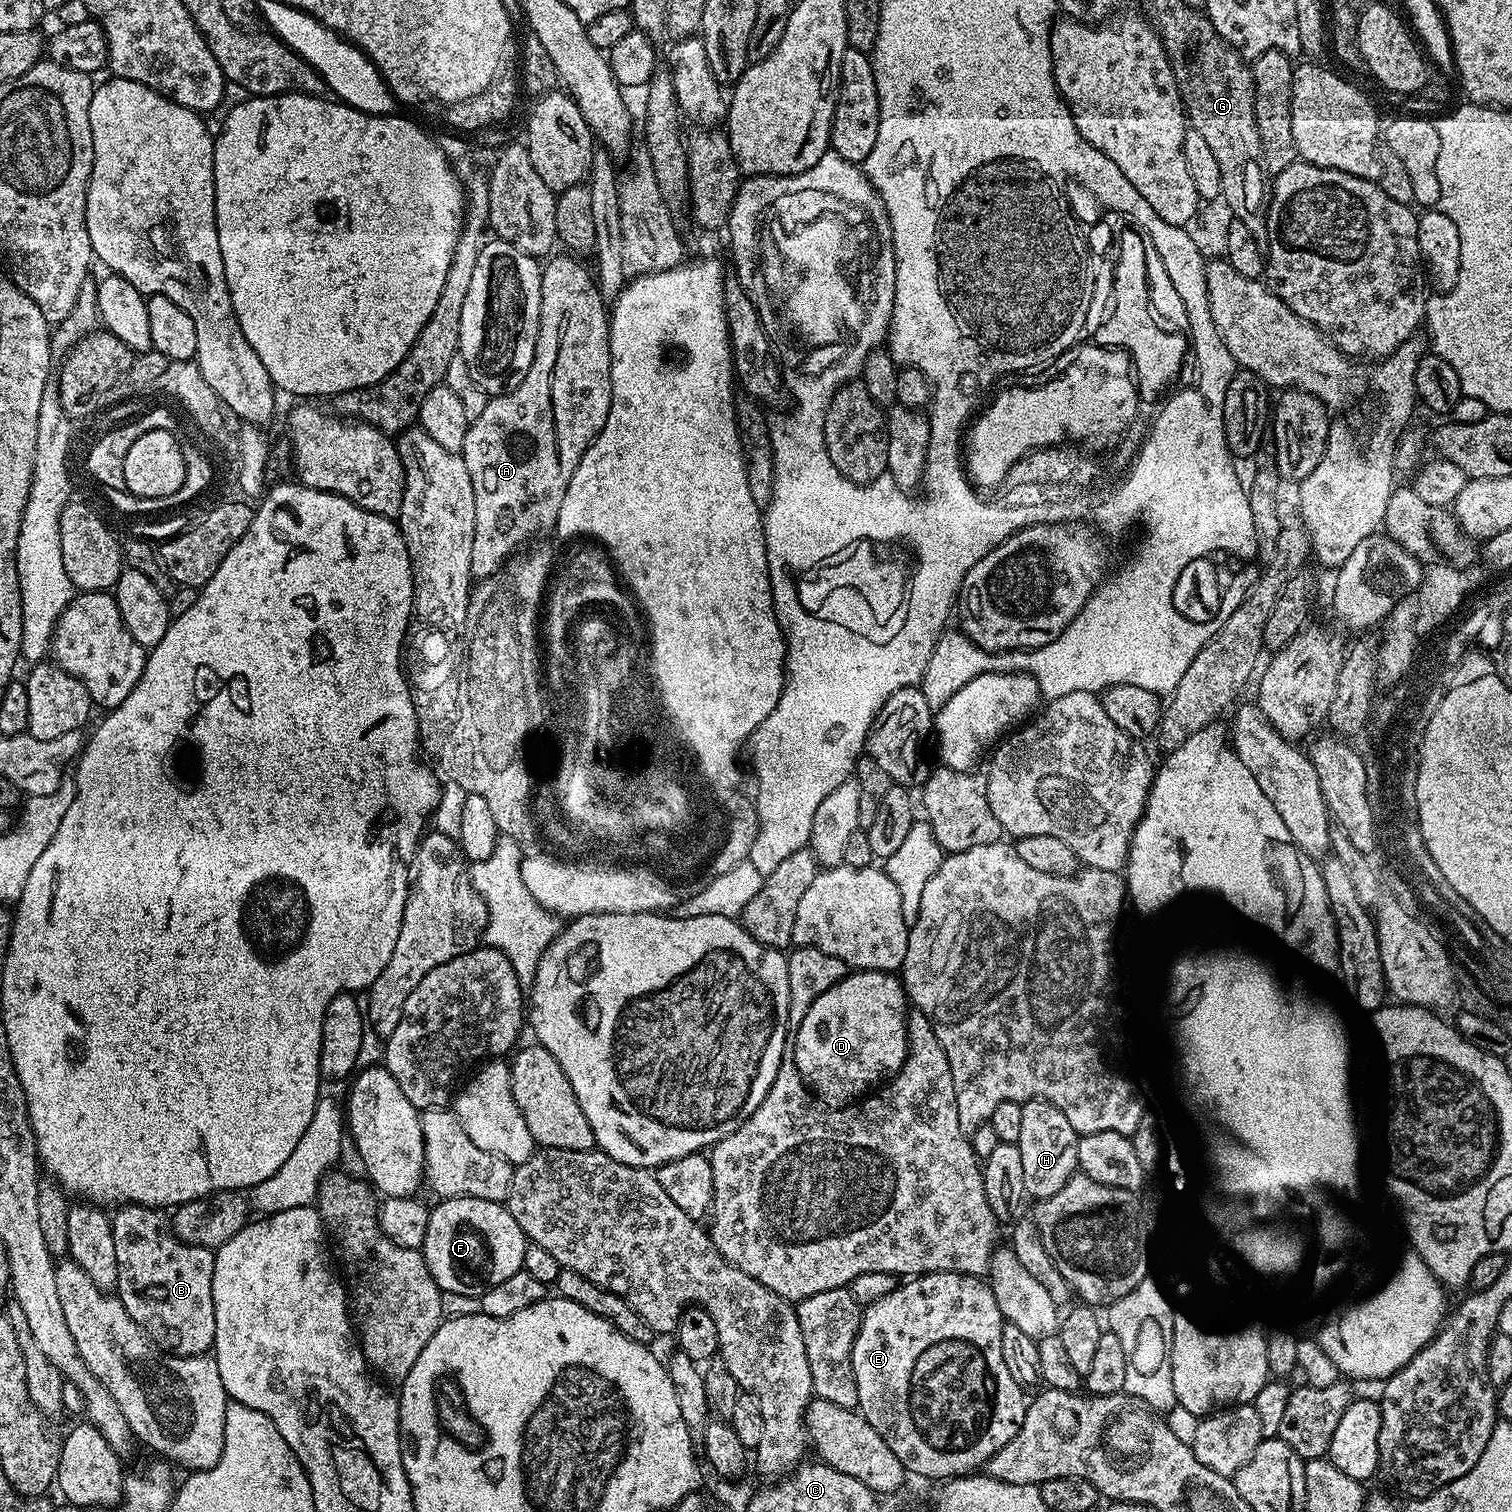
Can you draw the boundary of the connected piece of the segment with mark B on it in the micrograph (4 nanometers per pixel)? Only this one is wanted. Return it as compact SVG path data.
M126 1204L115 1209L111 1217L114 1234L114 1258L118 1258L118 1282L114 1292L126 1306L126 1314L138 1322L138 1326L156 1347L174 1356L202 1356L215 1345L214 1338L214 1262L213 1249L183 1244L176 1239L170 1220L161 1209L147 1208L141 1204Z

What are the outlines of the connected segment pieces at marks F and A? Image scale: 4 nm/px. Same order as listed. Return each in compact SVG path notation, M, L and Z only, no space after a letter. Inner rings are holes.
M469 1196L447 1197L429 1211L426 1238L420 1249L443 1293L479 1297L523 1269L528 1239L507 1205Z
M553 255L540 274L540 329L534 362L530 362L526 378L511 392L491 397L486 410L471 420L466 430L462 455L466 470L470 470L470 482L474 482L474 550L470 550L470 570L476 578L499 572L513 554L527 545L527 540L555 525L562 498L566 498L566 486L570 486L582 454L610 414L610 312L595 275L589 269L587 272L575 255L563 255Z

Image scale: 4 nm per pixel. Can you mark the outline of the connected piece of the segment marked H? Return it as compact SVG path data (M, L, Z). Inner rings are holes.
M1026 1100L1020 1105L1020 1109L1022 1110L1022 1126L1018 1133L1018 1142L1016 1145L1018 1146L1018 1154L1022 1156L1022 1182L1024 1183L1025 1193L1027 1193L1029 1197L1032 1195L1034 1198L1033 1201L1039 1202L1050 1198L1050 1194L1058 1194L1058 1190L1060 1190L1062 1186L1066 1186L1066 1182L1077 1175L1076 1142L1078 1134L1074 1130L1074 1126L1070 1126L1070 1122L1066 1122L1066 1114L1062 1114L1062 1110L1058 1110L1058 1106L1054 1106L1050 1102L1046 1102L1045 1100Z

